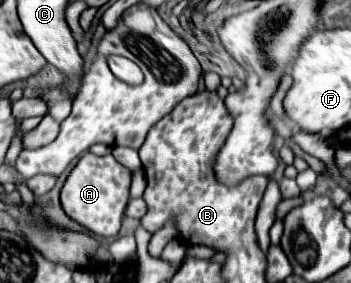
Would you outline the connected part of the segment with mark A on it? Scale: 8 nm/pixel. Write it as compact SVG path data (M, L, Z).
M85 153L61 189L61 205L71 219L89 231L101 237L115 237L119 233L121 217L129 201L129 187L131 171L117 163L113 155L97 157L93 153Z

